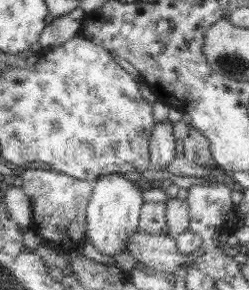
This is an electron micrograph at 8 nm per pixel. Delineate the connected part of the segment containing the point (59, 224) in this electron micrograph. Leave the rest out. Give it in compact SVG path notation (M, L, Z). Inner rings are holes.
M20 169L22 178L21 188L28 194L32 201L34 213L34 222L32 230L40 236L40 238L48 241L52 248L59 248L59 252L69 253L73 255L82 247L87 238L88 218L87 208L92 198L95 184L88 180L80 180L78 177L68 176L66 173L44 169Z

